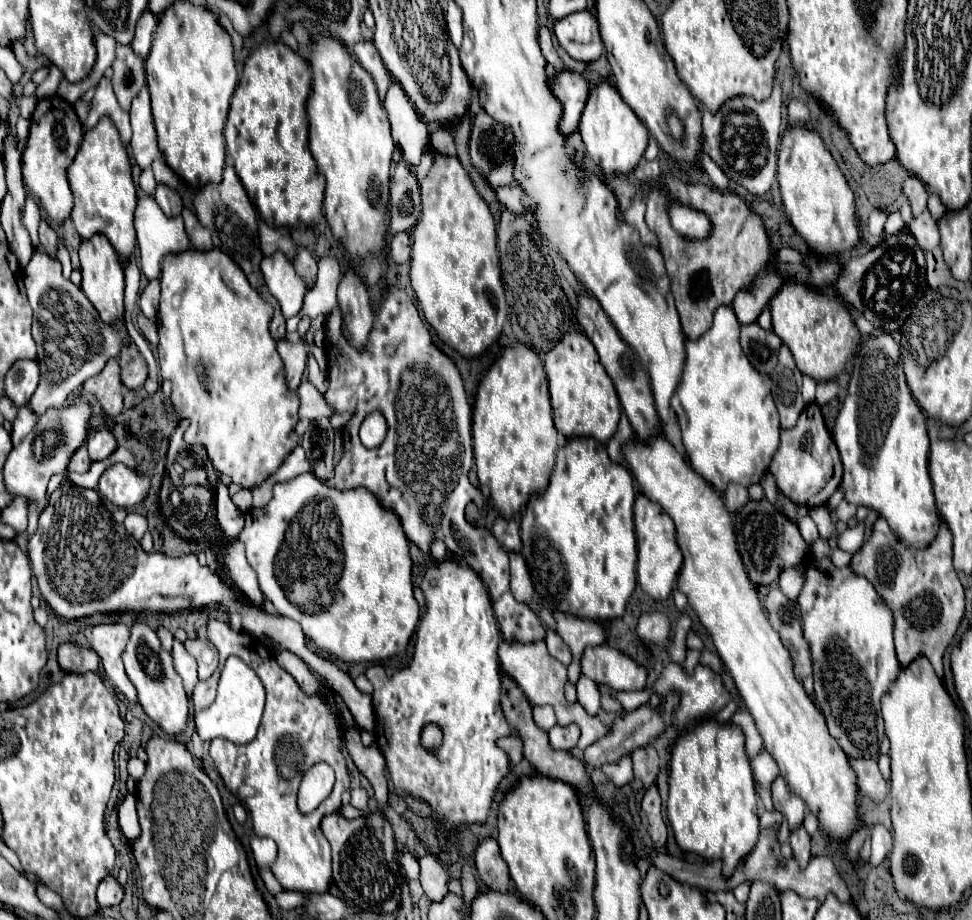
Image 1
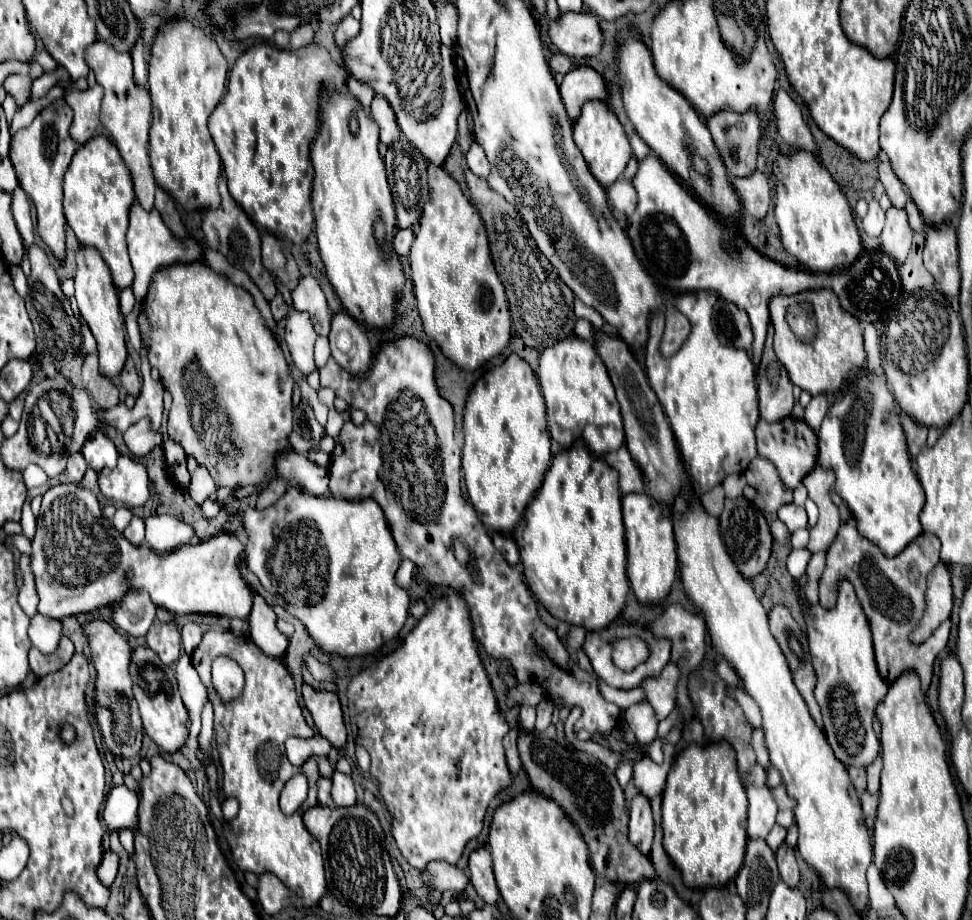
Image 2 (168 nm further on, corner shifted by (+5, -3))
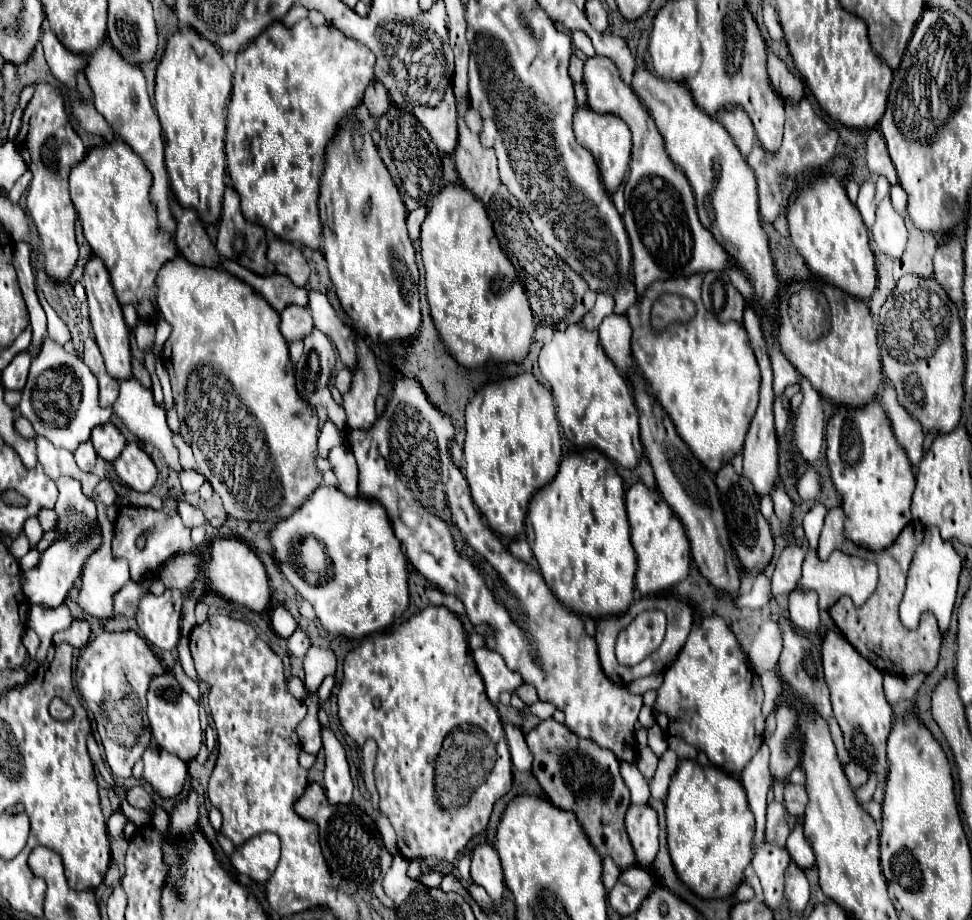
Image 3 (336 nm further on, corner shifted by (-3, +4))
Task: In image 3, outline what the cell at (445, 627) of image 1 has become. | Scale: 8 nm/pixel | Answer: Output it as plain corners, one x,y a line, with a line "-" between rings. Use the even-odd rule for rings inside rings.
428,606
420,614
410,618
406,624
400,624
394,632
372,634
370,638
364,638
362,644
356,650
352,650
344,660
344,680
342,680
342,690
338,694
338,714
344,730
358,744
364,744
368,738
376,740
378,744
378,756
376,756
378,762
374,766
374,776
378,782
380,806
382,812
388,816
390,824
394,826
398,834
400,854
406,858
418,858
418,860
438,858
452,862
470,842
470,838
486,830
494,802
512,788
512,760
510,760
500,714
486,696
486,686
472,658
466,630
458,620
458,616
450,612
446,606
438,606
438,608

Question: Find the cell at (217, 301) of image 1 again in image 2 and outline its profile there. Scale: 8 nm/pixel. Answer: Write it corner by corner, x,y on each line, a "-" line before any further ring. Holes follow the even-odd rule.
174,263
156,273
146,307
152,325
148,359
158,369
164,389
172,395
170,437
180,441
184,451
210,471
216,487
228,485
236,493
248,483
248,477
250,485
258,487
266,479
272,459
290,447
292,377
290,365
258,313
252,295
244,287
232,285
224,275
214,273
206,263

